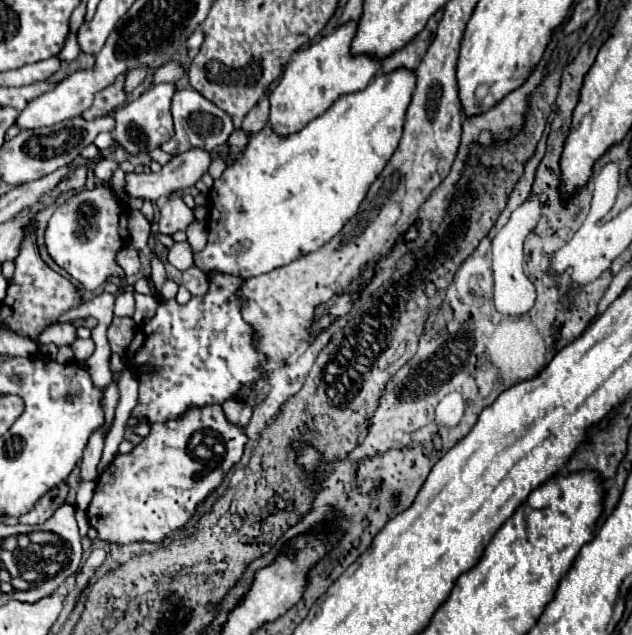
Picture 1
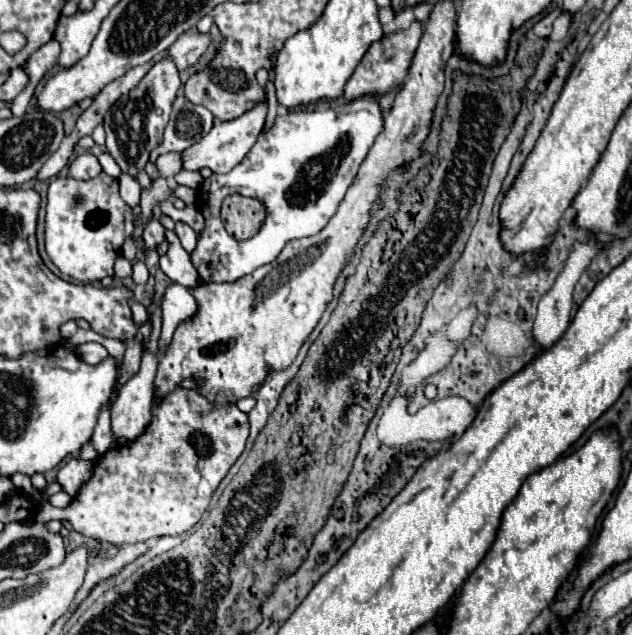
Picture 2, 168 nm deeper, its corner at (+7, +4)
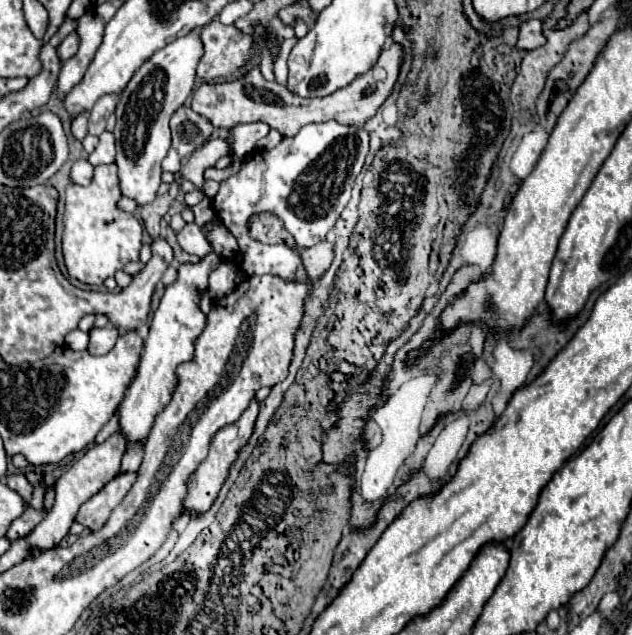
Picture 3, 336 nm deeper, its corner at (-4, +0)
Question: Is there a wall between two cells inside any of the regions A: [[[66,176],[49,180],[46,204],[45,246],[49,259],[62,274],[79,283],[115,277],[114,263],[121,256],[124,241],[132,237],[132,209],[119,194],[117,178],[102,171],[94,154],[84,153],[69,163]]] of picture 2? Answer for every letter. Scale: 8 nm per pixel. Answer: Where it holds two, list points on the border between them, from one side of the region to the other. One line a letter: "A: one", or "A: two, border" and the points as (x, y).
A: two, border (102, 172), (89, 179), (76, 179), (66, 175)

